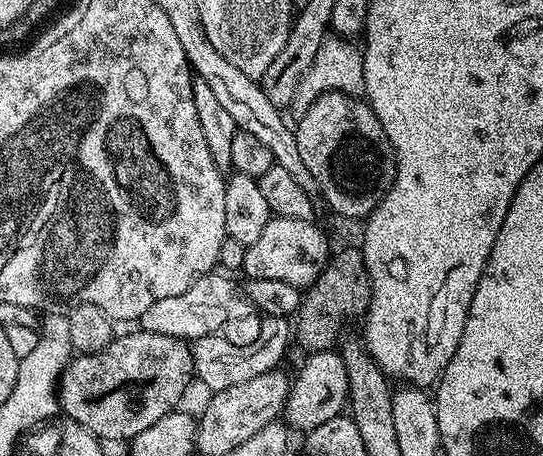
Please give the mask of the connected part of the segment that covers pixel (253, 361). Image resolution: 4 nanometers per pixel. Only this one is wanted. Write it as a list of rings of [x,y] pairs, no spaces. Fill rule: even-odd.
[[[264,317],[261,332],[257,332],[257,340],[253,340],[253,344],[238,346],[234,340],[218,334],[196,338],[191,346],[194,377],[204,381],[213,392],[233,388],[233,384],[245,384],[245,380],[253,380],[253,376],[261,376],[280,365],[279,361],[287,350],[287,338],[289,342],[292,334],[288,319]]]

